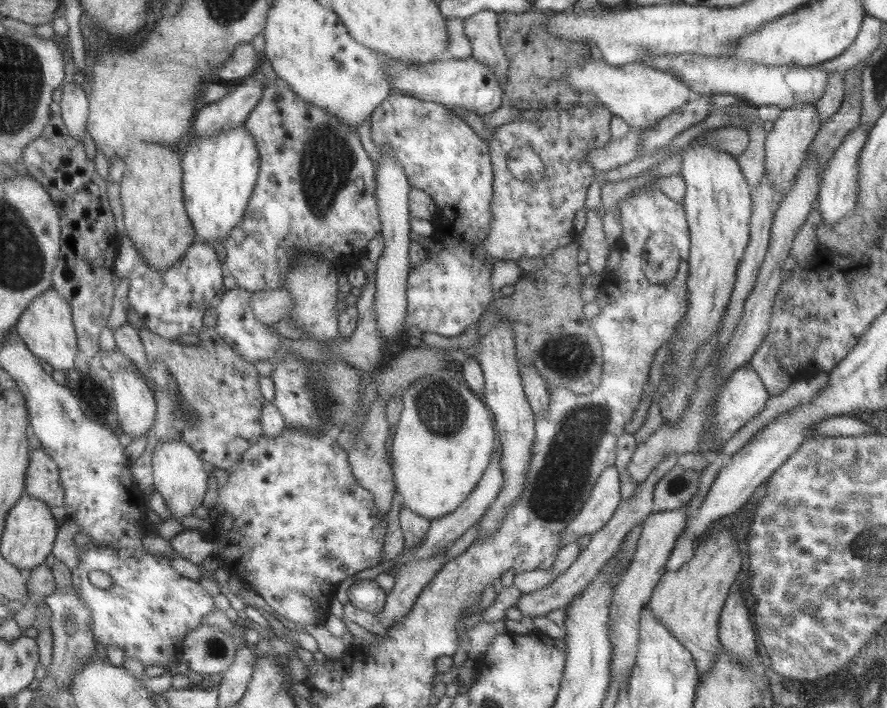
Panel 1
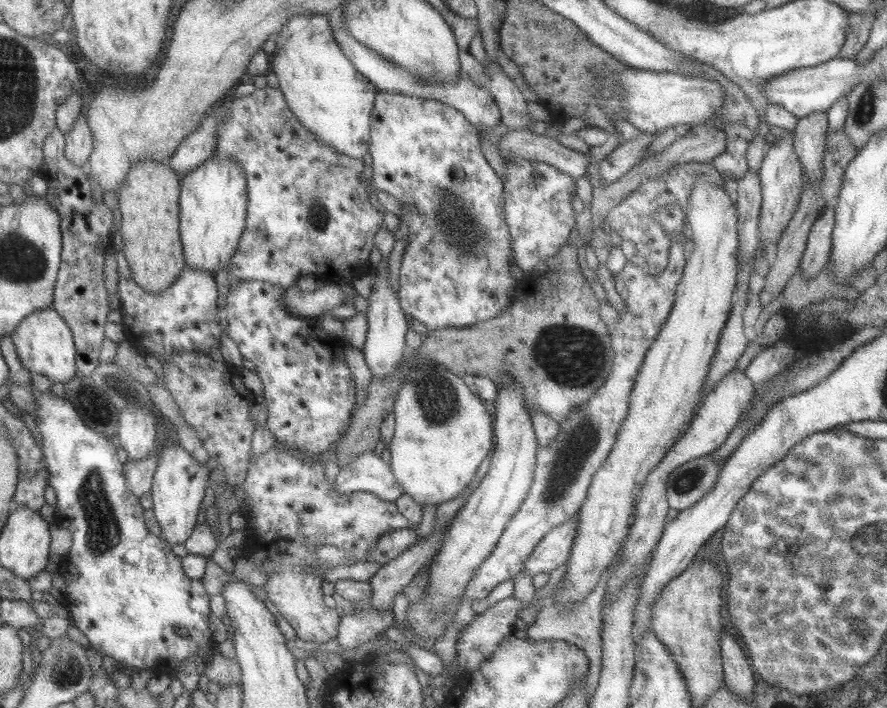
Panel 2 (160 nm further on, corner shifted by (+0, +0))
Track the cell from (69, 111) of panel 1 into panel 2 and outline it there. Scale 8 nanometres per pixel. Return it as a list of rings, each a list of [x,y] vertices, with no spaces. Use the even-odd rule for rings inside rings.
[[[77,115],[71,129],[64,136],[64,155],[71,164],[86,167],[92,151],[92,134],[85,115]]]

